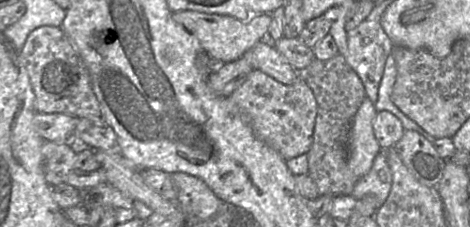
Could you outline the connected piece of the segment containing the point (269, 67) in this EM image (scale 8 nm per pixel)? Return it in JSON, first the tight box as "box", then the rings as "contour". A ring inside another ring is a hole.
{"box":[241,41,300,84],"contour":[[[268,41],[258,42],[241,57],[248,59],[254,70],[260,70],[280,83],[293,84],[300,77],[299,72]]]}

